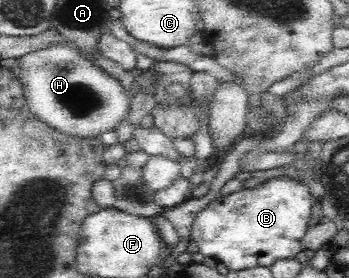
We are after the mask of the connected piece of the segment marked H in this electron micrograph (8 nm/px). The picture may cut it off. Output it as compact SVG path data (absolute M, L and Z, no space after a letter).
M59 42L36 49L18 59L21 85L24 85L25 101L38 119L61 133L80 138L96 138L115 130L130 110L130 95L119 83L100 67L97 67L73 46Z

